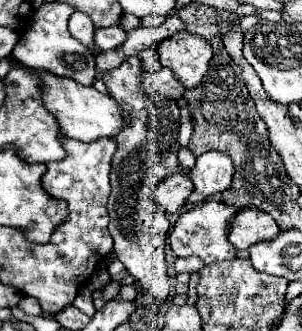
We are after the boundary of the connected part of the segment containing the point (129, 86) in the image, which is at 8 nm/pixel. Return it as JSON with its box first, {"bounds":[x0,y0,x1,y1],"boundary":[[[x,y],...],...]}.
{"bounds":[102,56,180,314],"boundary":[[[138,56],[128,58],[118,68],[104,72],[102,80],[108,88],[108,94],[114,100],[120,100],[126,116],[126,128],[116,136],[116,154],[112,158],[110,172],[110,198],[112,198],[112,214],[108,232],[114,238],[114,252],[118,260],[126,266],[130,276],[138,280],[142,290],[142,304],[146,312],[156,314],[158,308],[166,302],[170,294],[168,274],[166,274],[166,238],[170,232],[170,222],[162,208],[150,200],[150,192],[158,186],[158,182],[166,180],[174,172],[180,172],[178,164],[178,132],[180,132],[180,108],[176,100],[164,96],[150,96],[144,90],[144,68]]]}

